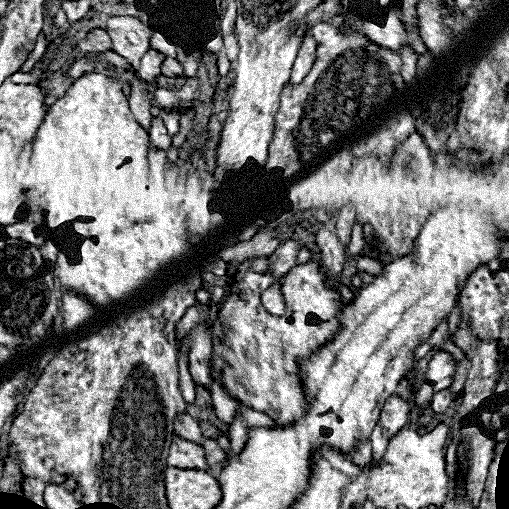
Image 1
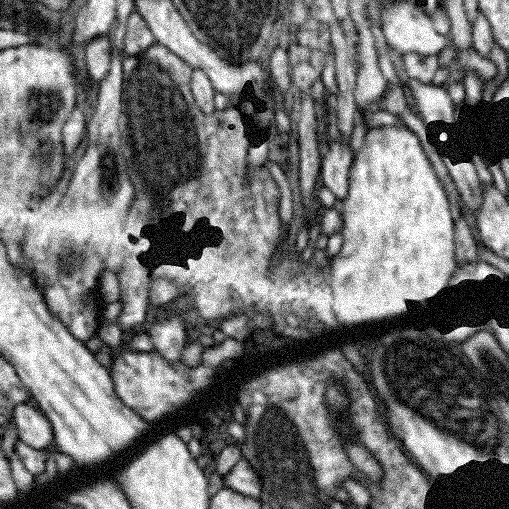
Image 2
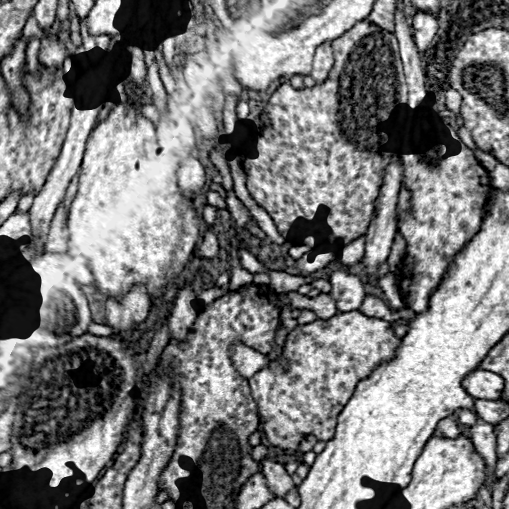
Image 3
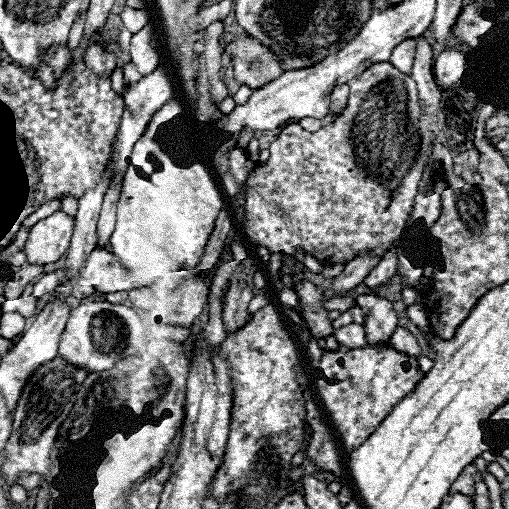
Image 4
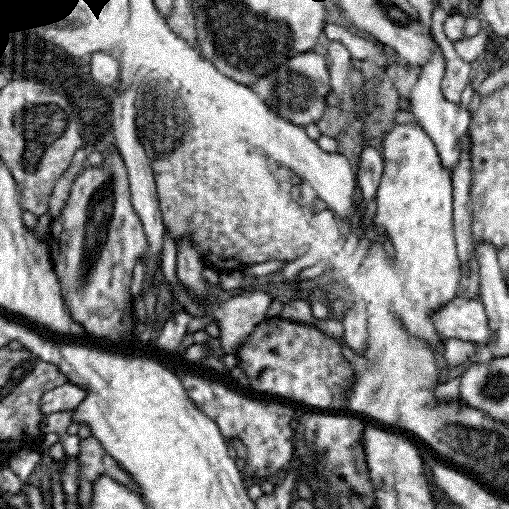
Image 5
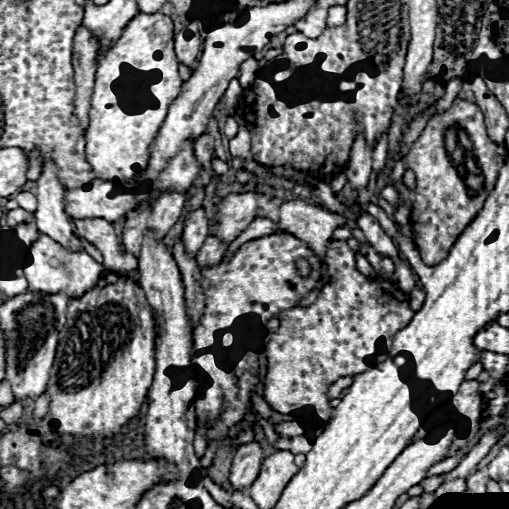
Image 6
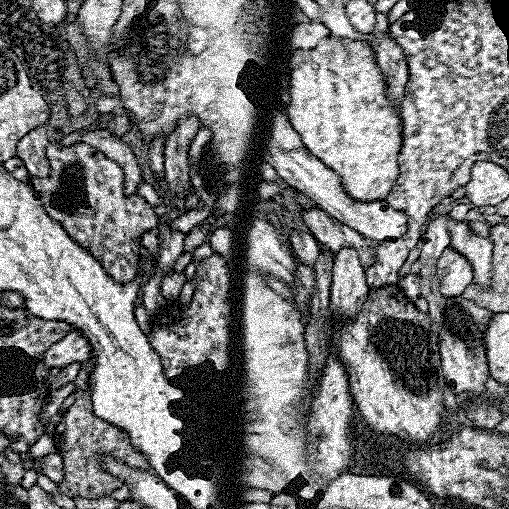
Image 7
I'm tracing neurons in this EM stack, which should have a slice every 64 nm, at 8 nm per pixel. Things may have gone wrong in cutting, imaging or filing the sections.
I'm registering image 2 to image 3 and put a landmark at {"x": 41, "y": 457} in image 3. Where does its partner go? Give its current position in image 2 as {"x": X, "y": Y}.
{"x": 476, "y": 446}

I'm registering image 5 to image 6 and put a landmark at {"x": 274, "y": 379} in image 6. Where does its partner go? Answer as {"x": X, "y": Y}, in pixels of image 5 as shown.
{"x": 286, "y": 436}

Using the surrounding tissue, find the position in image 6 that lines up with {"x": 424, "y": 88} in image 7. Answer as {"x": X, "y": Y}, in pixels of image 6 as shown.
{"x": 58, "y": 72}

